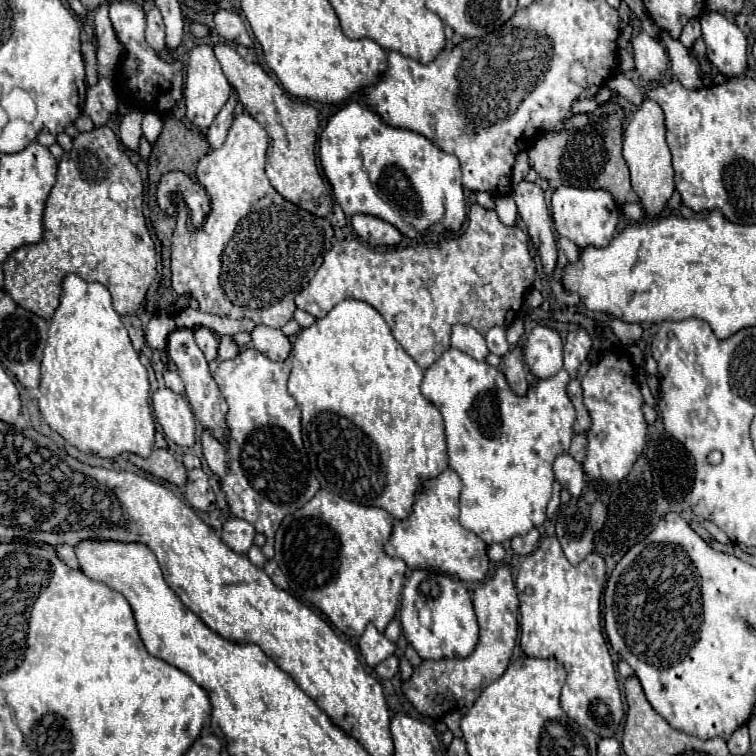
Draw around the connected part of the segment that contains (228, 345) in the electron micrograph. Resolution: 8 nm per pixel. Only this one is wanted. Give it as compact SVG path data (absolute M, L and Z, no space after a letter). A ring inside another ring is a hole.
M221 336L221 342L219 342L219 356L217 360L223 362L223 360L231 360L239 354L239 346L233 342L231 336Z

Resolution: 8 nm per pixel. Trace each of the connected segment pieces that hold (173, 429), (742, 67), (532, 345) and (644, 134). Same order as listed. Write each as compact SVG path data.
M159 388L153 394L153 410L169 440L185 448L195 444L195 416L183 396L169 388Z
M705 12L701 18L707 58L727 78L743 76L747 70L747 36L733 20L719 12Z
M535 326L525 342L525 364L535 378L551 378L563 368L563 342L545 326Z
M647 100L639 106L633 120L629 122L623 134L623 158L631 170L631 186L637 192L643 212L649 218L655 218L667 206L675 186L673 186L673 168L671 168L671 152L665 142L665 126L663 126L663 110L657 102Z

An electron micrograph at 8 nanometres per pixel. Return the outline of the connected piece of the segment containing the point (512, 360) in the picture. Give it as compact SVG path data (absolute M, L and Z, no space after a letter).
M517 344L509 354L503 356L503 362L505 362L505 376L507 376L507 382L511 384L511 388L517 392L517 394L525 394L527 388L529 388L529 382L525 380L527 376L527 370L523 366L523 346Z

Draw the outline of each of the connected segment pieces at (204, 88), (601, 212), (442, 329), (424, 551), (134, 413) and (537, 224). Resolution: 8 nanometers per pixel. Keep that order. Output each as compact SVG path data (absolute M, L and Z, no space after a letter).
M201 44L191 50L189 64L187 64L187 74L185 74L185 106L187 106L187 118L201 130L207 130L223 104L227 102L231 94L231 84L227 82L219 60L215 58L213 46Z
M561 186L553 192L551 212L553 212L555 230L559 232L559 236L569 238L579 248L607 246L615 236L619 216L621 216L619 206L615 204L613 196L607 190L593 190L593 188L585 190L585 188L573 188L573 186Z
M473 204L463 236L441 240L441 244L417 244L403 250L377 250L373 246L361 244L359 240L335 242L331 252L325 254L325 262L317 270L315 278L295 298L295 304L297 308L313 314L315 318L323 318L335 304L347 298L363 300L381 312L403 350L421 368L429 368L441 358L445 350L451 348L451 328L455 324L469 324L483 334L493 326L507 328L515 320L523 304L523 296L533 284L533 280L535 260L529 252L529 236L517 226L505 226L497 218L495 210L485 210L479 204Z
M447 468L435 480L423 482L423 492L413 504L413 514L407 520L397 520L385 552L403 560L411 570L433 568L461 578L463 582L483 582L489 574L491 562L487 544L473 532L459 524L459 494L461 478L455 470Z
M69 274L63 282L63 292L61 292L61 304L57 308L57 312L53 314L53 318L49 320L49 340L47 340L47 346L45 346L45 352L43 352L43 362L41 362L41 398L39 398L39 410L45 418L45 422L55 430L59 432L67 442L71 442L77 450L85 452L85 454L97 454L101 458L115 458L123 452L133 452L133 454L139 454L143 458L147 458L151 454L151 448L153 448L153 442L155 442L155 420L153 420L153 410L151 410L151 404L149 404L149 376L147 376L147 370L145 366L141 364L139 360L139 354L133 350L133 344L129 340L129 334L121 322L121 316L113 310L111 306L111 294L109 290L99 284L99 282L85 282L83 278L79 278L77 274Z
M523 180L513 188L511 196L517 202L519 216L527 226L533 248L541 258L543 272L551 276L557 264L557 244L551 230L551 214L545 204L543 190L539 188L539 184Z

